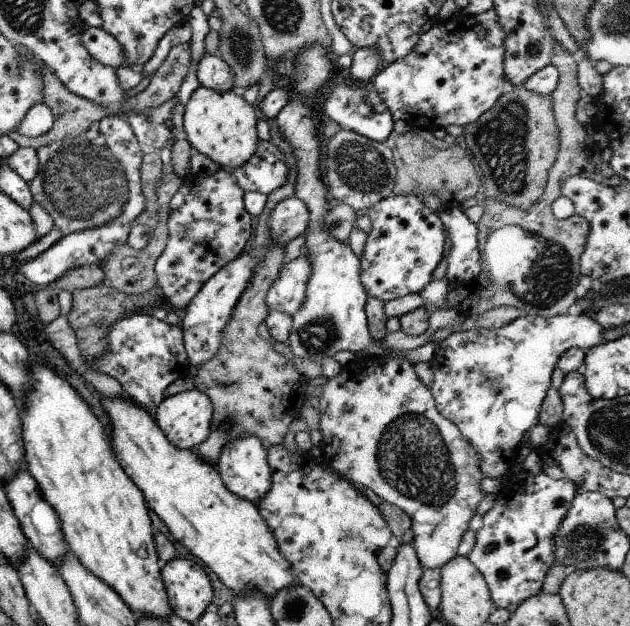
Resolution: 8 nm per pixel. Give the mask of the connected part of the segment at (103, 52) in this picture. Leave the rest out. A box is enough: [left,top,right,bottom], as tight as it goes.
[82,27,126,68]

